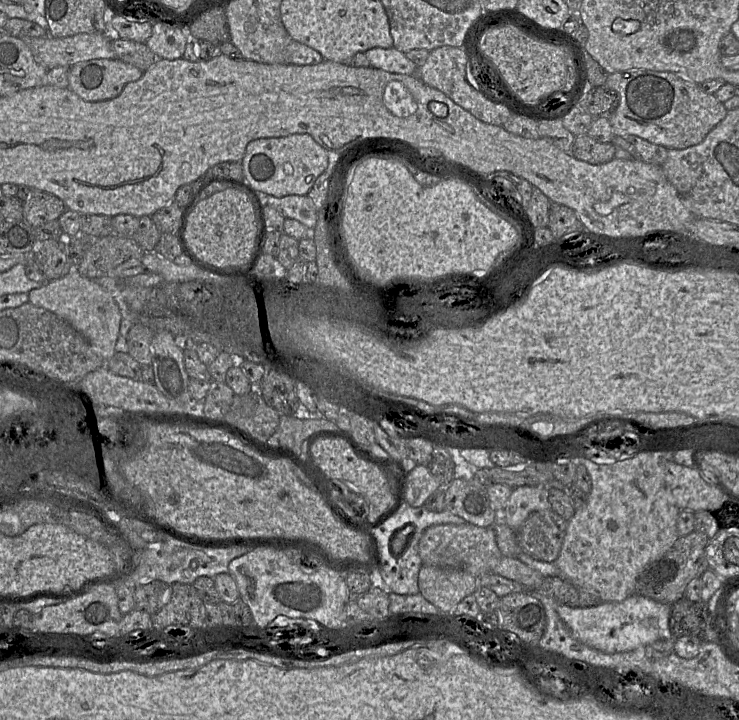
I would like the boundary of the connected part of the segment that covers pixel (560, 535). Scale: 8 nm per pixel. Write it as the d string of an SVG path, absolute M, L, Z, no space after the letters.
M552 509L531 513L523 524L515 529L516 541L521 551L534 559L554 562L561 550L567 528L567 521Z

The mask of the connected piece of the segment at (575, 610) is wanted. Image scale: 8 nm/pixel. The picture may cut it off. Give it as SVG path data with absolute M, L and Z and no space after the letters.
M635 593L623 601L602 602L595 606L557 606L559 617L568 626L573 637L604 653L631 651L660 639L672 639L669 629L670 612L671 604Z

